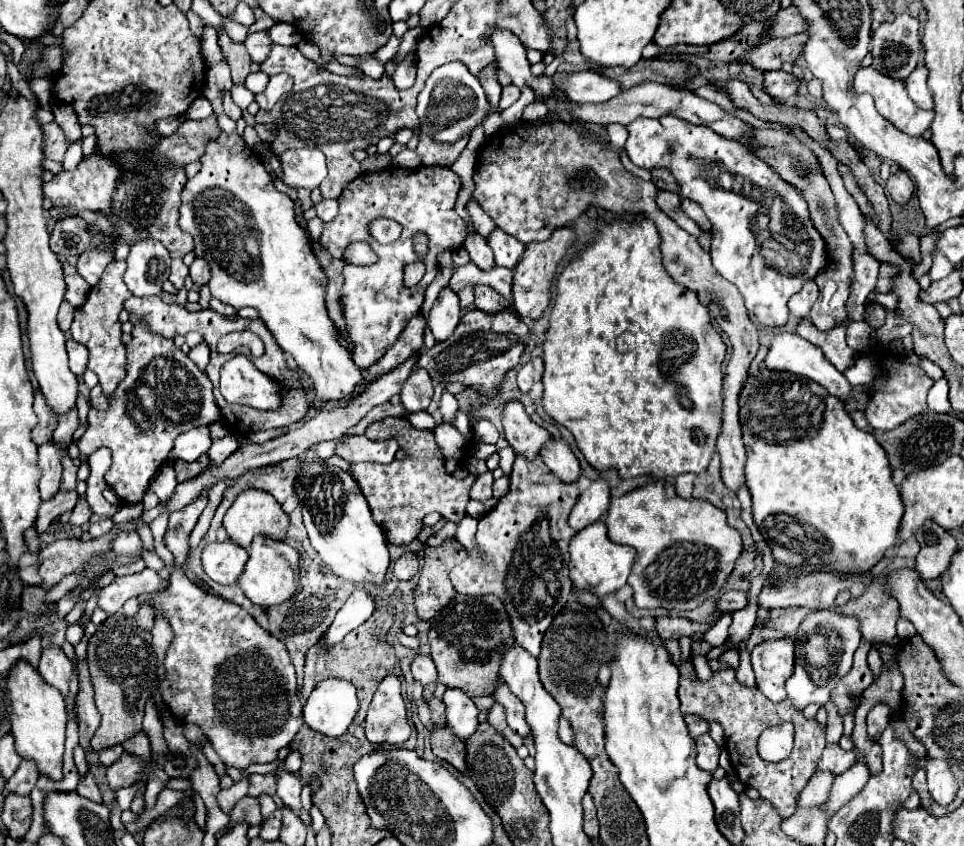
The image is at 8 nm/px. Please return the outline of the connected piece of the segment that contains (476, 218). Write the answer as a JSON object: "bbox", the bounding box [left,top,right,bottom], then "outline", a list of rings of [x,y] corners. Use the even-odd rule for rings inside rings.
{"bbox":[467,201,497,239],"outline":[[[471,201],[471,203],[467,205],[467,209],[469,209],[469,213],[471,213],[471,219],[473,219],[473,223],[475,223],[477,233],[479,233],[481,237],[489,239],[489,233],[497,227],[495,221],[493,221],[489,215],[485,215],[485,211],[479,207],[477,201]]]}

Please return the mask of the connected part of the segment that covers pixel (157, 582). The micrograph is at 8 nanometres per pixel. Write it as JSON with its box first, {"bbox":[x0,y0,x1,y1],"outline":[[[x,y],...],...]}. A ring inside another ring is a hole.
{"bbox":[97,569,165,613],"outline":[[[145,569],[141,573],[127,575],[127,577],[115,577],[113,583],[99,589],[97,607],[103,609],[105,613],[117,613],[121,611],[123,603],[129,597],[139,597],[143,593],[163,591],[163,589],[165,589],[165,583],[153,569]]]}

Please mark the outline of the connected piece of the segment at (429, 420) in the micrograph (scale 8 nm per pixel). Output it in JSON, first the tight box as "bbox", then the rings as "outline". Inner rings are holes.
{"bbox":[406,410,436,430],"outline":[[[426,410],[406,413],[406,419],[418,429],[433,430],[436,427],[433,417]]]}

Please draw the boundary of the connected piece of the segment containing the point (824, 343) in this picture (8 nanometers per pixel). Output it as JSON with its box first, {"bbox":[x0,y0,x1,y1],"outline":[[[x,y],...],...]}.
{"bbox":[797,319,857,373],"outline":[[[803,319],[801,325],[797,327],[797,335],[817,345],[825,353],[825,357],[831,361],[831,365],[841,373],[849,369],[857,359],[857,353],[849,349],[849,345],[845,343],[845,327],[841,325],[835,327],[833,331],[821,333],[815,329],[815,325],[809,319]]]}

